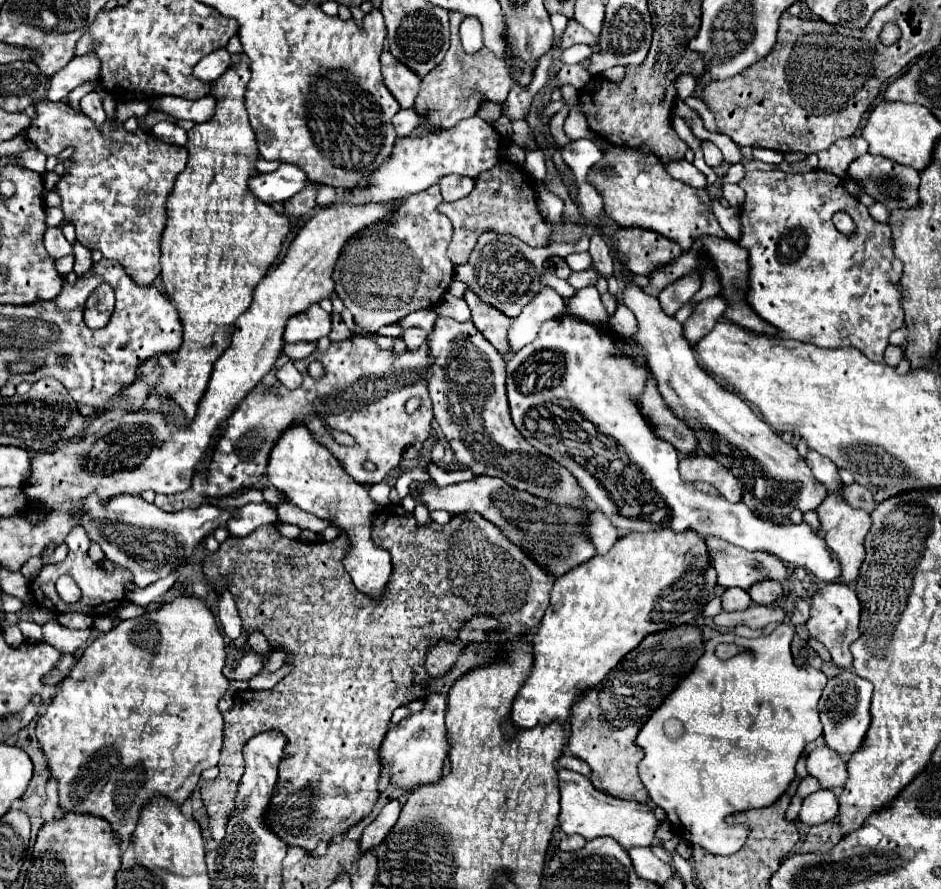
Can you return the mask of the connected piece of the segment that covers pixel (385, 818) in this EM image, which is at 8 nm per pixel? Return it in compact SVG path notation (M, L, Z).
M394 799L390 801L382 811L380 815L364 829L362 833L362 839L360 839L360 853L366 853L374 847L378 847L382 843L382 839L386 837L386 833L394 827L394 823L398 821L398 815L400 815L400 803Z

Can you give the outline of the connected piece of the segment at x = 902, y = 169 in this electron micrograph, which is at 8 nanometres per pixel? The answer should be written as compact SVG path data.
M866 153L864 157L858 157L856 161L852 161L848 175L854 181L860 181L864 185L864 191L874 199L886 205L888 211L896 211L896 209L910 209L916 207L920 203L920 195L918 195L918 185L920 185L920 173L912 167L894 163L886 157L876 157Z

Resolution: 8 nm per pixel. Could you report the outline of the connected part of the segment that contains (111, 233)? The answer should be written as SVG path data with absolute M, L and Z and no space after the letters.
M112 95L104 97L106 121L100 127L62 101L54 103L44 99L36 103L36 109L38 117L32 119L32 125L26 131L28 141L34 143L36 149L40 149L44 155L58 155L66 147L74 147L74 155L70 157L72 163L56 183L56 193L62 199L64 221L70 221L76 227L76 239L84 247L90 251L98 249L106 259L118 261L126 269L128 277L136 281L136 285L152 285L160 275L160 237L166 225L166 199L168 193L172 193L176 173L180 173L186 165L186 147L164 143L148 129L136 129L130 133L124 127L112 125L116 119L116 99Z

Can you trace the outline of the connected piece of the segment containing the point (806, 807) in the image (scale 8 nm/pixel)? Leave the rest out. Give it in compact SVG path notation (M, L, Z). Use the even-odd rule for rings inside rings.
M820 789L802 801L798 819L806 825L832 821L838 815L838 797L830 789Z

